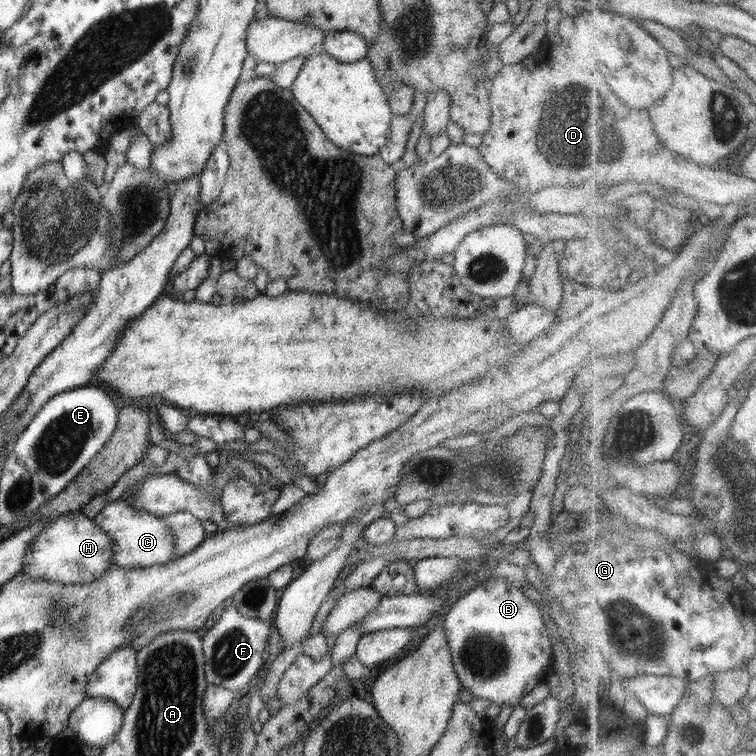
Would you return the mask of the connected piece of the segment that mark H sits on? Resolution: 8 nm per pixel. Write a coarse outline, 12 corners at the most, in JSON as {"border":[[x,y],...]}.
{"border":[[71,511],[42,528],[18,573],[88,584],[113,566],[112,539]]}

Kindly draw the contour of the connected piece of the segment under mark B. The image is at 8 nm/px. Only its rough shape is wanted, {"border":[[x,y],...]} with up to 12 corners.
{"border":[[489,575],[446,609],[460,685],[517,707],[550,682],[551,627]]}

